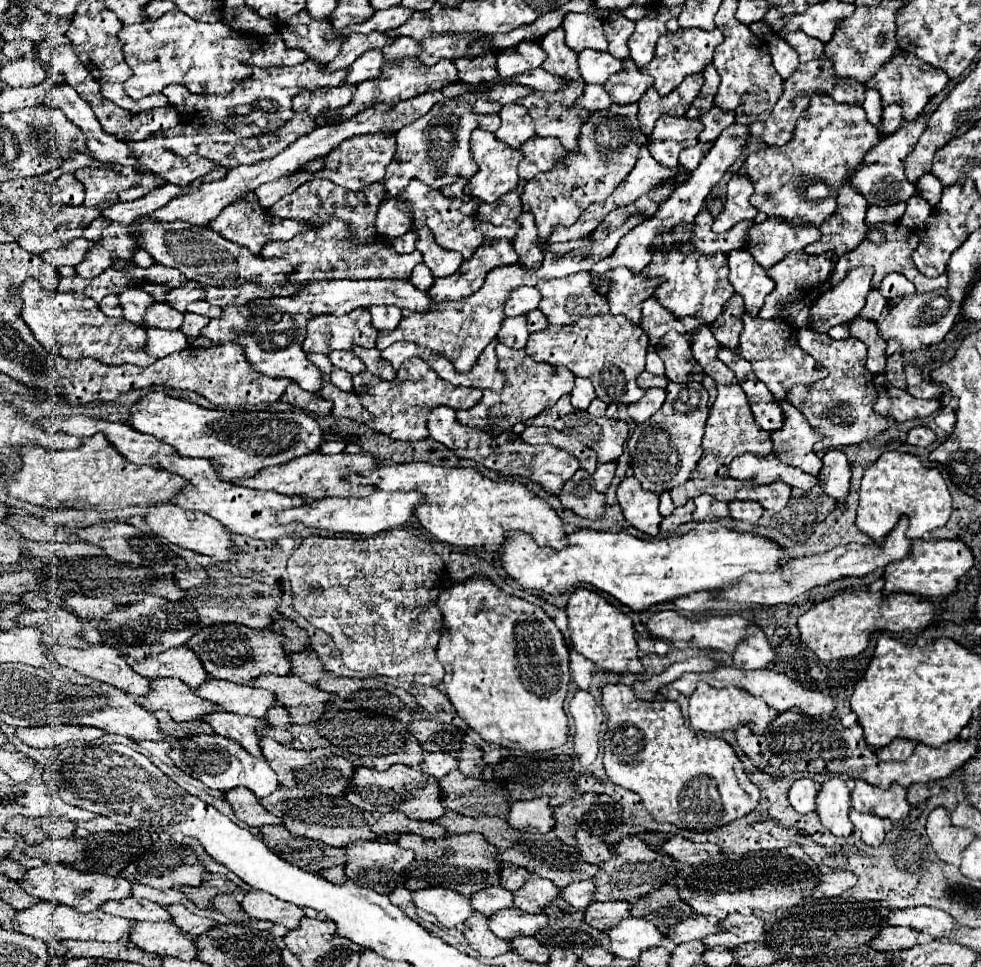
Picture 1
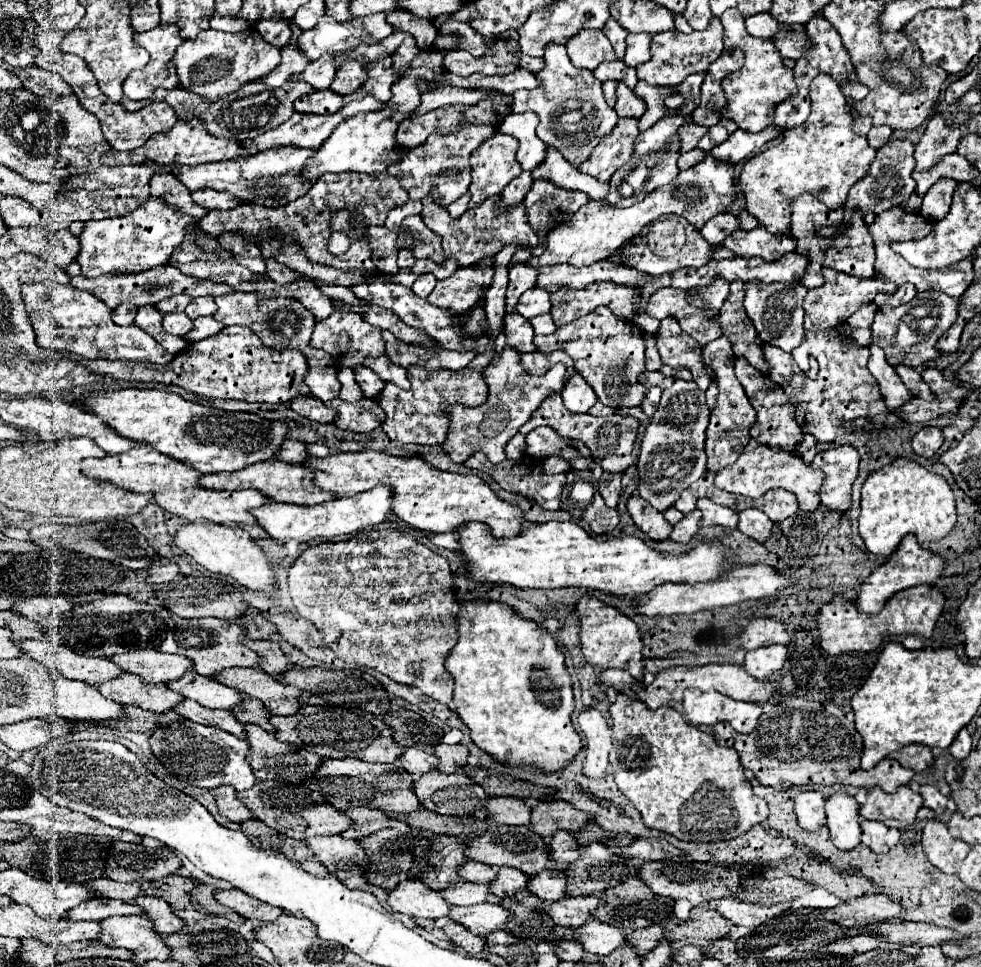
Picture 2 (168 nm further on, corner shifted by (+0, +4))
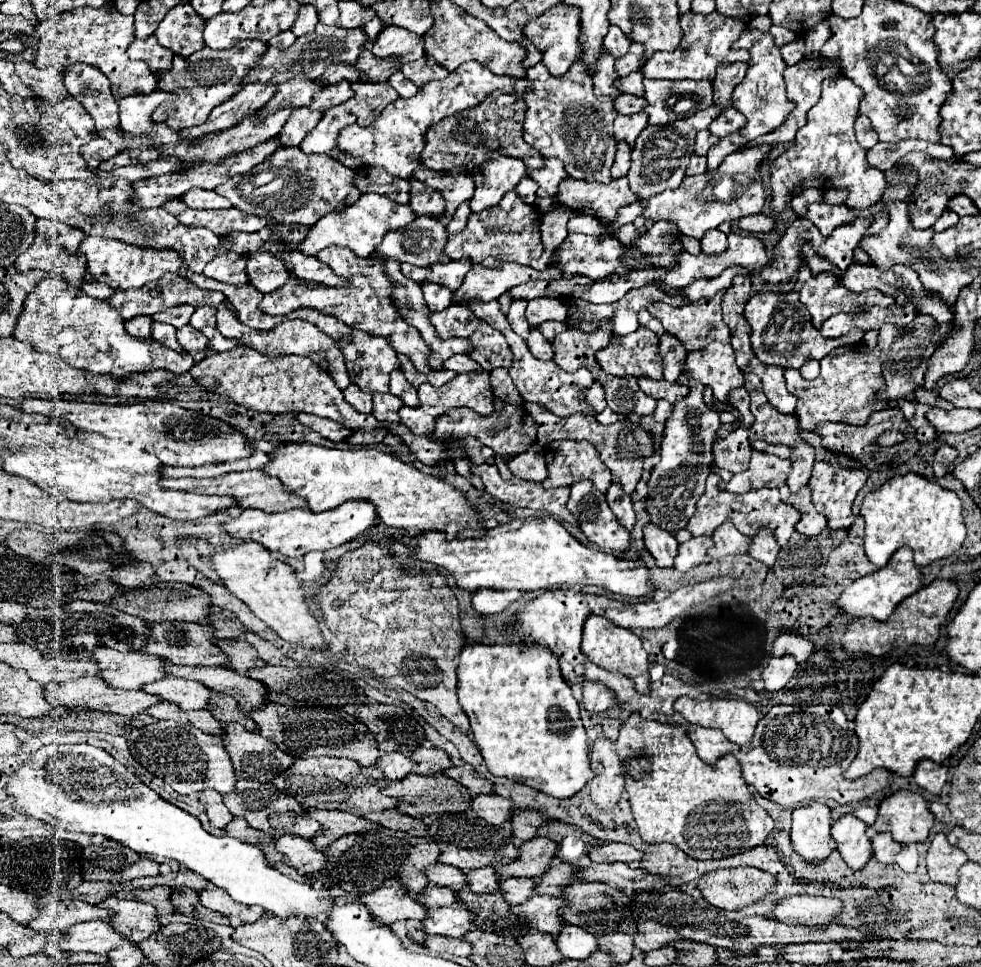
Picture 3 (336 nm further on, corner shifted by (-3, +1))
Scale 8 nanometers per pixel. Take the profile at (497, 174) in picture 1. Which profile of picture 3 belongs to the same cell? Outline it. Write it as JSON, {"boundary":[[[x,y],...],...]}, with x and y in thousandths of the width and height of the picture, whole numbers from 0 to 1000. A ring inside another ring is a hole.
{"boundary":[[[501,158],[501,164],[490,173],[482,175],[484,202],[480,206],[480,218],[488,220],[511,208],[511,204],[525,195],[535,181],[535,169],[531,164],[515,162],[511,158]]]}

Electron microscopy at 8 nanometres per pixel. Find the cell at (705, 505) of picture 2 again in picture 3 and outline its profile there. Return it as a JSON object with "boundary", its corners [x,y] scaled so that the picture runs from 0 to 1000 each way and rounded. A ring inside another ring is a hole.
{"boundary":[[[739,539],[729,551],[727,551],[727,576],[739,576],[739,574],[757,574],[764,570],[764,557],[755,553],[747,541]]]}

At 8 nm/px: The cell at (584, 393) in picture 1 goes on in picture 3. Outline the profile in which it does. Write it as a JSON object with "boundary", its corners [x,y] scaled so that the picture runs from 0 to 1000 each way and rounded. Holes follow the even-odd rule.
{"boundary":[[[604,396],[600,402],[594,404],[594,408],[596,408],[596,415],[600,419],[604,419],[604,423],[609,427],[613,427],[619,421],[619,417],[617,417],[617,404],[615,404],[615,400],[611,396]]]}

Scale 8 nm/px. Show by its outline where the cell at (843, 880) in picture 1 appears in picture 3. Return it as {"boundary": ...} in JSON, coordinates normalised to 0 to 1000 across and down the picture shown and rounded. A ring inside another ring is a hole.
{"boundary":[[[770,897],[731,899],[710,911],[715,928],[723,936],[741,942],[753,942],[778,930],[786,917],[790,917],[790,907]]]}

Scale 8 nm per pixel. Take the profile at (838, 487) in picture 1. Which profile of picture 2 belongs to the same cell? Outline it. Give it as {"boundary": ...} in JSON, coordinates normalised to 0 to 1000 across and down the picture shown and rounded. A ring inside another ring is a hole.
{"boundary":[[[854,461],[832,469],[828,484],[836,484],[842,490],[836,509],[842,525],[858,529],[866,525],[866,505],[875,492],[875,478],[877,472],[871,461]]]}

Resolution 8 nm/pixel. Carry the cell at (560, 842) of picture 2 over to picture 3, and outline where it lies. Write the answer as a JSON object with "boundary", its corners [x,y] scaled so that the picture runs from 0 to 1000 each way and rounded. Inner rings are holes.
{"boundary":[[[543,866],[529,874],[531,884],[523,892],[505,895],[509,907],[551,907],[566,886],[568,874],[556,866]]]}

